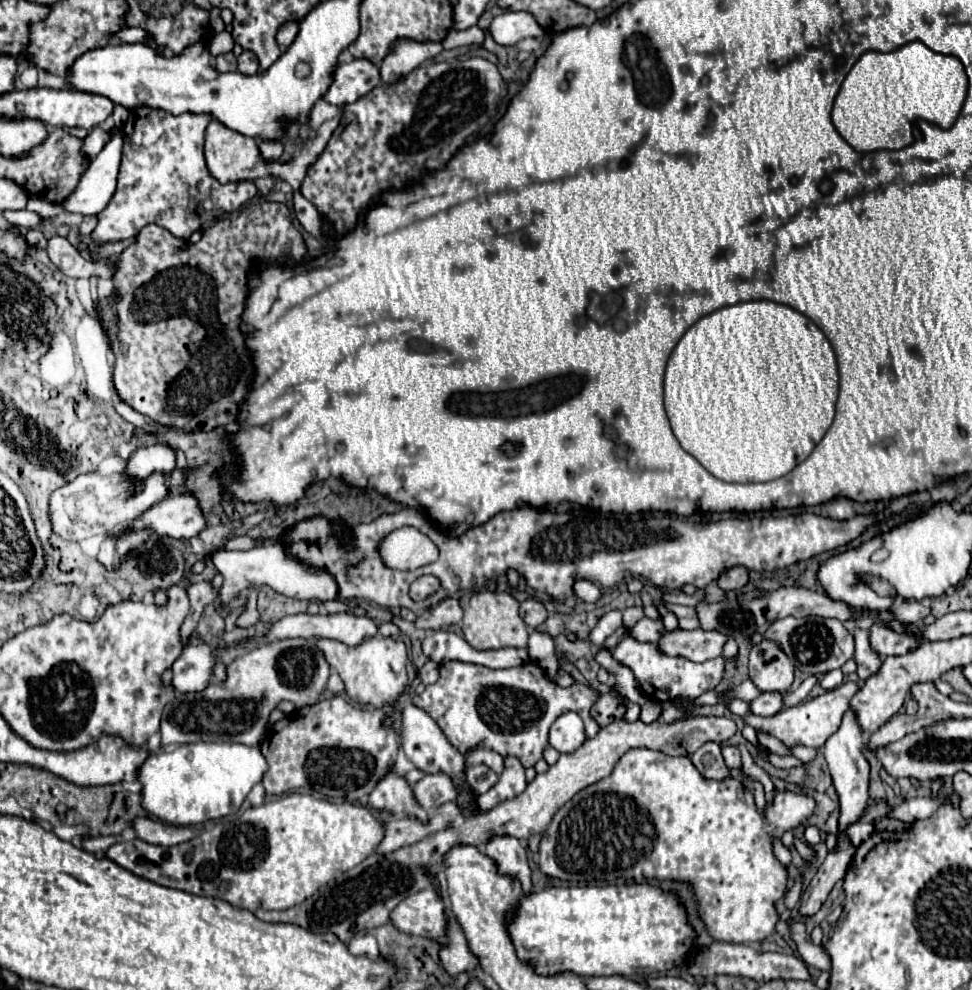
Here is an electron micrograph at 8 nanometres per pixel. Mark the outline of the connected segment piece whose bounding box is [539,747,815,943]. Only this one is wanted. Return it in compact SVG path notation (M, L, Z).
M647 747L641 749L633 749L627 751L615 765L613 773L589 787L585 787L583 791L579 791L573 799L569 799L551 819L541 843L539 843L539 869L549 875L549 877L557 877L557 879L565 879L565 881L577 881L577 883L615 883L617 879L633 879L633 881L645 881L645 879L659 879L659 881L681 881L681 883L689 883L693 889L693 895L697 899L697 913L699 919L703 921L707 933L715 939L715 941L727 941L727 943L761 943L767 937L771 937L771 933L775 931L775 923L777 923L777 911L775 911L775 901L779 901L785 891L787 891L787 869L775 859L773 855L773 839L781 839L781 835L785 831L791 831L799 825L807 825L809 817L813 815L815 809L815 799L805 795L805 793L793 793L793 791L779 791L775 789L773 795L773 803L767 803L765 809L759 813L757 805L755 805L755 797L753 791L749 787L745 787L739 779L735 777L727 777L721 781L715 779L707 779L703 777L695 765L691 763L689 757L671 757L665 755L661 751L653 751Z

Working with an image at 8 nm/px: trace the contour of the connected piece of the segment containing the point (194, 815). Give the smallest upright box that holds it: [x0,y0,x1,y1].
[137,741,267,825]

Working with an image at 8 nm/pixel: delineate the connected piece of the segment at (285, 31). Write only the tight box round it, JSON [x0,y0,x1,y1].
[277,21,299,49]

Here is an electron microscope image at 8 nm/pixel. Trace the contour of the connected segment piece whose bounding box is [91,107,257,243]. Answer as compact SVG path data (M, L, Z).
M153 107L129 109L129 117L121 127L123 163L117 177L117 191L97 215L97 227L91 231L93 243L135 237L149 223L165 227L179 239L189 239L203 223L243 207L257 195L253 181L219 183L211 177L203 157L205 127L211 119L207 113L171 115Z

